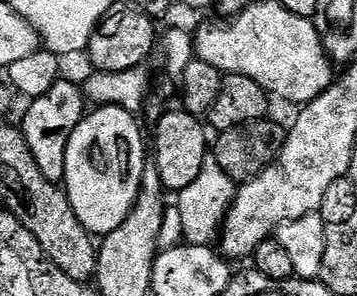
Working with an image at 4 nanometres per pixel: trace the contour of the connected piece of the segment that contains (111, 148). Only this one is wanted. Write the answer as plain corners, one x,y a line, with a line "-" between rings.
100,106
91,109
76,124
76,132
68,140
68,156
66,157
66,180
64,189
80,224
89,230
91,235
105,236
128,216
136,196
142,191
144,168
148,165
148,146
142,143
142,130
138,127
139,119
119,106

